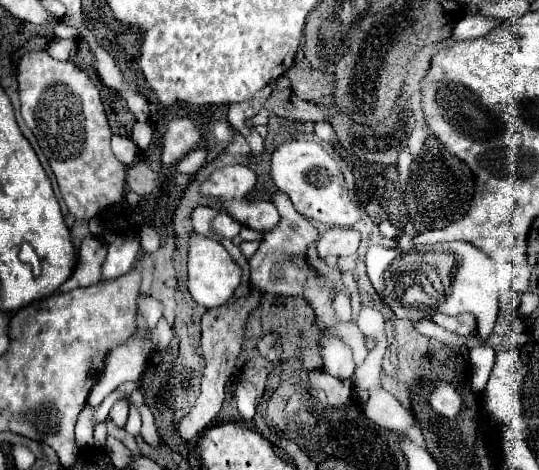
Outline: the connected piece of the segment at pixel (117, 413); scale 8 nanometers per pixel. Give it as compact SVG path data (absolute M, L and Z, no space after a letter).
M116 402L110 410L110 420L118 426L118 428L124 428L126 424L126 418L128 418L128 404L126 402Z

